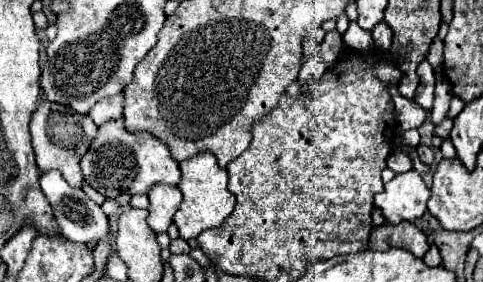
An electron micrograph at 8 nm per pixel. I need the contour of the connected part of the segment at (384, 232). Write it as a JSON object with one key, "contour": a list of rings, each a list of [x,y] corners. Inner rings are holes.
{"contour":[[[400,222],[400,226],[380,226],[372,228],[370,234],[370,248],[372,250],[388,250],[388,248],[404,248],[418,258],[424,258],[430,244],[422,230],[418,230],[410,222]]]}

